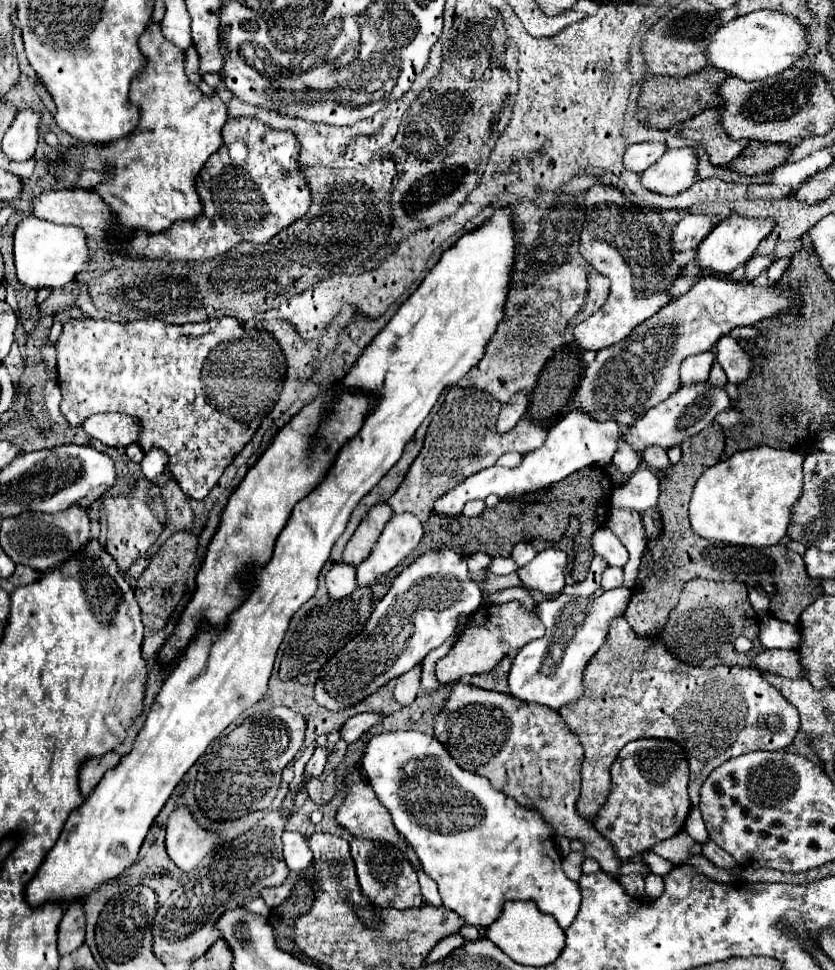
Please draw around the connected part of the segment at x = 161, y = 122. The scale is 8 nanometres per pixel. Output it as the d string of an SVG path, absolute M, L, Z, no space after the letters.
M150 23L138 41L140 51L148 59L148 67L130 87L130 101L140 109L140 123L134 133L110 145L78 147L66 157L82 165L82 169L98 169L112 165L112 177L94 191L104 197L118 215L124 235L134 229L148 233L166 231L172 223L194 219L200 211L200 199L194 189L194 177L208 157L222 147L222 125L228 119L226 105L218 97L206 97L194 85L184 69L184 51L176 49L162 33L160 23Z

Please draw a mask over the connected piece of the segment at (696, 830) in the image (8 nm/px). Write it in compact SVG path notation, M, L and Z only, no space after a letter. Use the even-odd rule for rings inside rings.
M692 807L692 809L690 809L690 813L688 813L688 821L684 823L684 831L686 831L690 837L694 837L694 841L698 841L698 843L704 841L704 839L708 837L698 807Z

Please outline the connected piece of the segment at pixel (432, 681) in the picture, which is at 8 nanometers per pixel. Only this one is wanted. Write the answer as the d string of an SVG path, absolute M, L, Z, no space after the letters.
M451 635L440 647L430 651L424 658L422 661L422 687L424 687L424 689L438 689L438 687L440 687L438 679L434 677L433 664L436 664L439 658L445 657L456 641L457 636Z

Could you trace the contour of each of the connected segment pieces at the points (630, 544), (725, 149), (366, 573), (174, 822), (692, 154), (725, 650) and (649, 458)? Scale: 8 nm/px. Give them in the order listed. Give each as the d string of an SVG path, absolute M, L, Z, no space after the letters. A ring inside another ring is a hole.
M610 509L608 529L626 545L630 553L630 561L624 567L624 587L632 589L638 575L640 557L646 549L646 529L642 515L632 509Z
M720 109L702 111L700 115L682 123L680 133L692 139L694 143L702 145L708 151L710 161L714 165L732 163L740 155L740 149L746 149L750 143L750 141L734 141L724 133L724 129L720 127Z
M412 513L394 515L382 531L370 557L356 567L358 587L370 587L380 575L392 571L422 539L422 523Z
M186 805L172 811L166 823L166 853L182 871L192 871L220 843L220 837L202 825Z
M694 147L668 149L654 165L642 173L642 185L662 195L686 191L696 181L698 153Z
M692 579L684 585L680 593L678 605L670 611L670 619L662 633L666 647L682 661L700 667L716 667L716 665L740 665L750 667L752 657L764 651L758 639L758 619L748 601L748 589L740 581L706 581ZM736 637L748 637L752 641L752 649L748 653L740 653L734 647Z
M649 446L642 453L641 458L644 463L648 463L654 471L658 471L658 475L662 475L668 467L670 467L670 459L666 455L664 449L659 446Z

